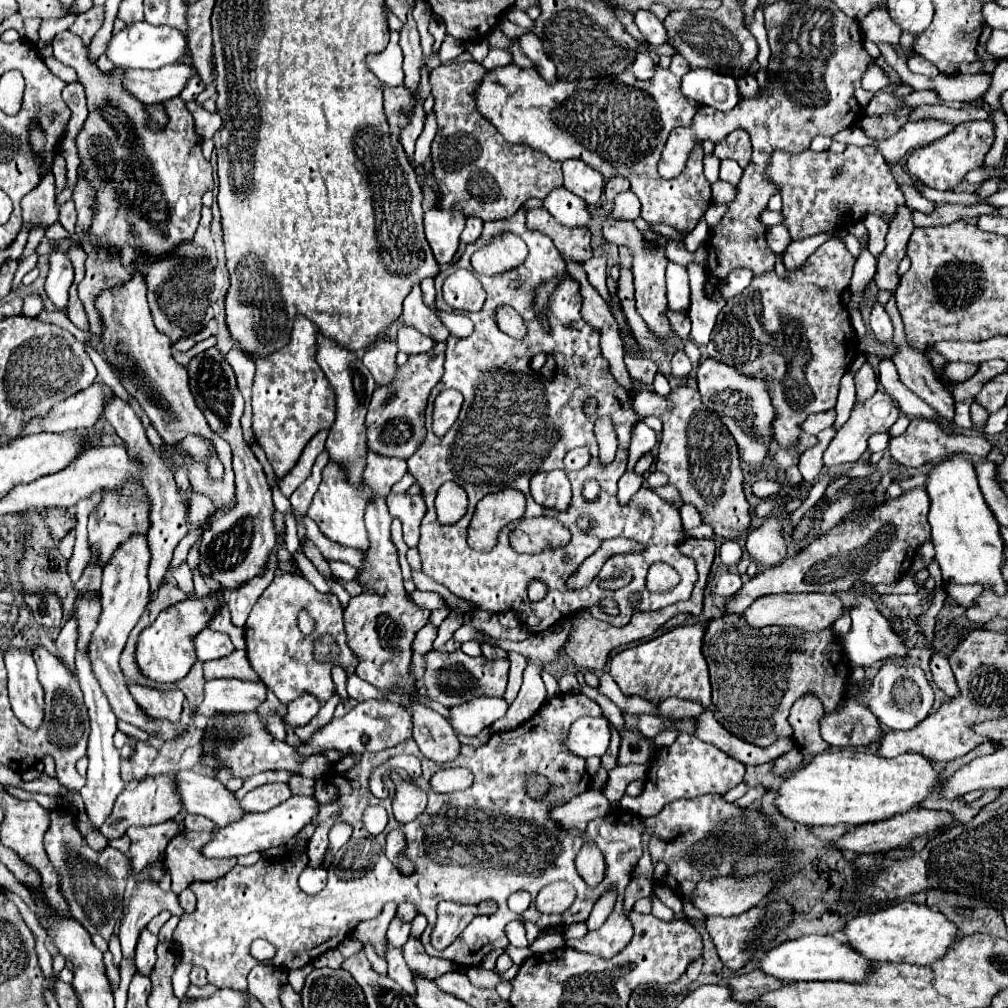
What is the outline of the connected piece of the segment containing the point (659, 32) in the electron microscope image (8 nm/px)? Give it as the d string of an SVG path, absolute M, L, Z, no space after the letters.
M639 11L639 15L635 15L635 25L639 27L639 31L647 39L647 43L651 43L651 45L663 45L663 43L667 43L665 27L663 27L663 23L653 13Z

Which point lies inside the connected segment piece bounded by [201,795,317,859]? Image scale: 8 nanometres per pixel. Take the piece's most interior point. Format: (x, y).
(256, 832)

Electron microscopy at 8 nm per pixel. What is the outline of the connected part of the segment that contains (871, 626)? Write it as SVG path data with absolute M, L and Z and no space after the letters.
M859 593L857 597L859 597L859 605L851 611L851 619L853 619L851 631L841 637L847 657L859 667L871 667L873 663L879 663L879 661L901 661L907 655L907 645L903 637L897 635L889 625L889 621L877 611L875 601L871 601L869 597L863 597L863 593Z

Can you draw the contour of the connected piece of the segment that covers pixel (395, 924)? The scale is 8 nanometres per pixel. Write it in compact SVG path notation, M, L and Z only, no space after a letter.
M393 917L389 929L387 929L386 937L395 947L403 947L405 941L409 939L409 931L411 931L411 923L407 921L401 921L399 917Z

